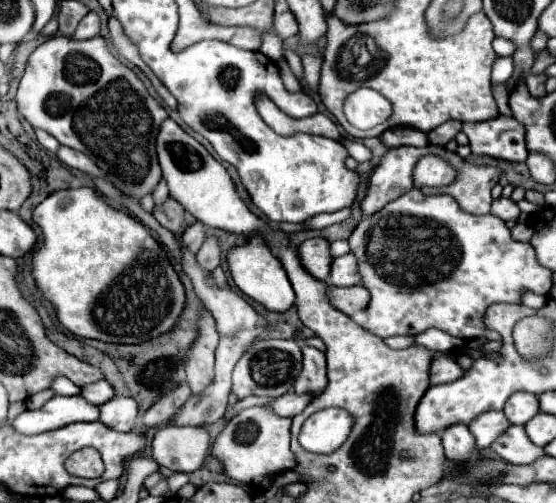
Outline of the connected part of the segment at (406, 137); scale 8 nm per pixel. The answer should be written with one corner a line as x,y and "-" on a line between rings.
394,127
390,131
384,131
380,135
382,143
388,147
400,147
400,145
412,145
412,147
426,147
426,133
412,129
412,127

